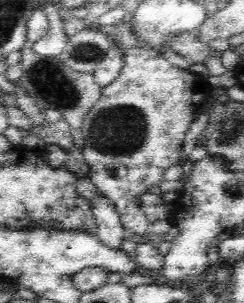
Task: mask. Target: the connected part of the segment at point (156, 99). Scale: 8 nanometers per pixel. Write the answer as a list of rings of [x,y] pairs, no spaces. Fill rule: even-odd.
[[[131,18],[126,19],[125,22],[117,25],[117,34],[116,35],[107,35],[109,40],[115,39],[115,36],[122,38],[121,45],[123,45],[123,49],[125,49],[125,60],[124,65],[119,70],[119,74],[105,86],[102,86],[100,90],[99,100],[93,106],[91,112],[86,117],[86,120],[83,124],[82,136],[85,144],[83,144],[82,152],[83,159],[85,163],[89,165],[90,168],[90,179],[91,183],[93,183],[99,191],[103,194],[103,196],[107,197],[115,207],[117,211],[119,222],[122,224],[123,230],[127,230],[127,232],[131,232],[132,239],[134,241],[146,240],[148,236],[148,230],[150,228],[150,222],[145,219],[145,215],[143,211],[139,208],[138,198],[141,194],[145,194],[145,192],[149,192],[151,186],[159,185],[161,183],[163,174],[167,168],[171,168],[171,166],[177,166],[177,164],[181,164],[183,161],[183,148],[185,142],[185,134],[189,132],[189,128],[191,128],[191,124],[193,124],[194,120],[197,118],[200,112],[204,110],[204,107],[208,105],[210,101],[209,93],[211,92],[211,86],[207,81],[207,76],[201,73],[195,73],[190,71],[190,69],[181,68],[179,66],[175,66],[167,59],[162,57],[155,48],[151,48],[151,46],[147,46],[143,40],[137,37],[137,33],[135,33],[135,27],[133,27],[133,21]]]

